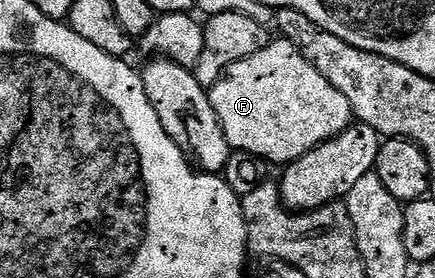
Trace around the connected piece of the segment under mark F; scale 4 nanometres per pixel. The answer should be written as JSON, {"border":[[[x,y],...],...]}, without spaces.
{"border":[[[283,39],[269,40],[254,55],[231,65],[224,71],[224,76],[211,86],[210,96],[222,131],[233,150],[258,155],[269,163],[277,161],[280,167],[287,166],[289,161],[302,159],[302,155],[306,155],[311,149],[317,149],[322,143],[333,141],[354,121],[346,95],[335,89],[301,55],[294,43]]]}

